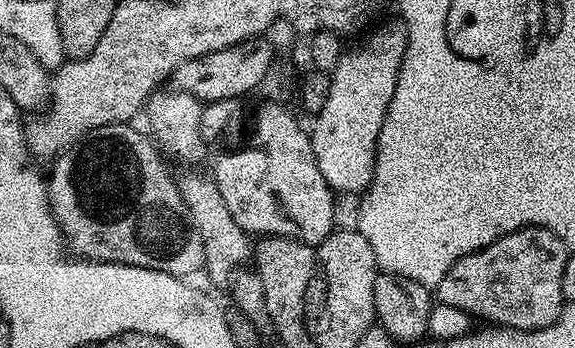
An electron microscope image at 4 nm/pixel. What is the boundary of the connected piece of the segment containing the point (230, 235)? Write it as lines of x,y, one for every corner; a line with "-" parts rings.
185,171
182,177
176,178
177,190
193,220
193,226
199,231
199,239
203,239
205,252
204,272
219,288
228,290
233,283
233,276
242,267
248,266
253,260
254,242
250,234
245,232
235,219
231,219
231,211
227,211
227,203
223,203
223,195
219,195
217,182
201,171

